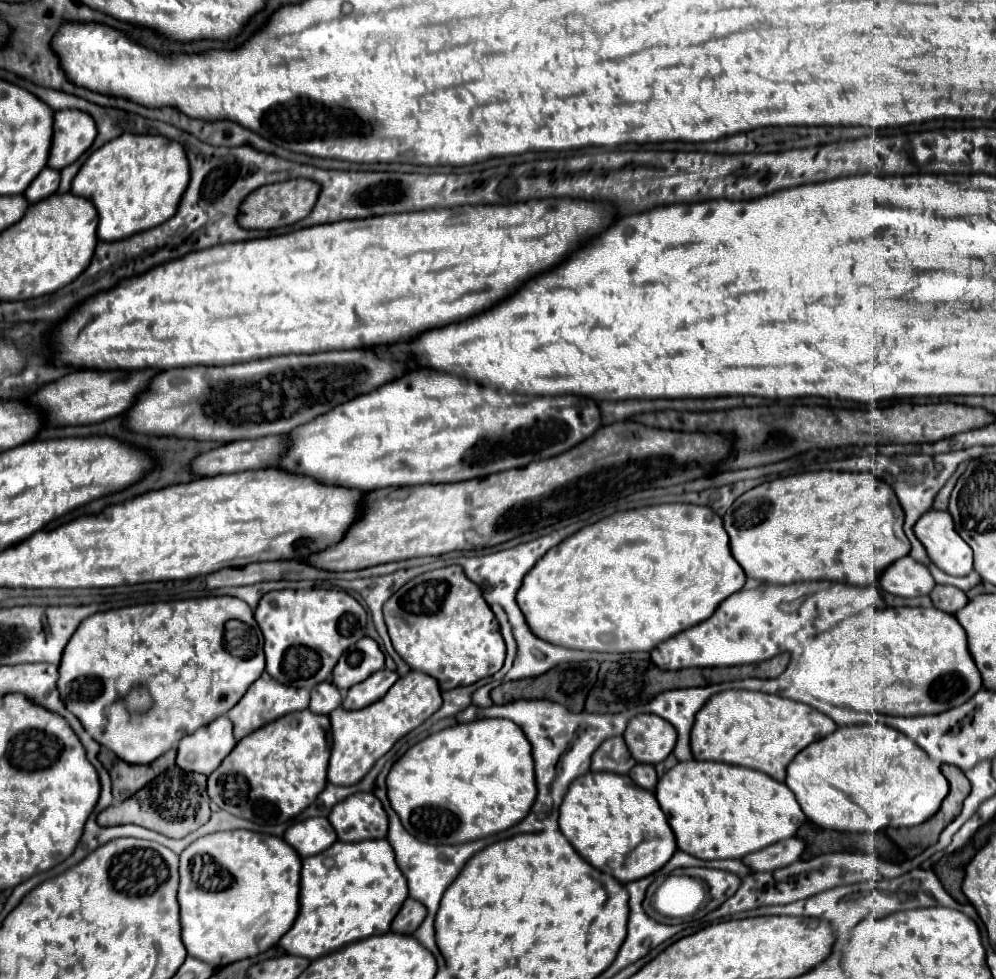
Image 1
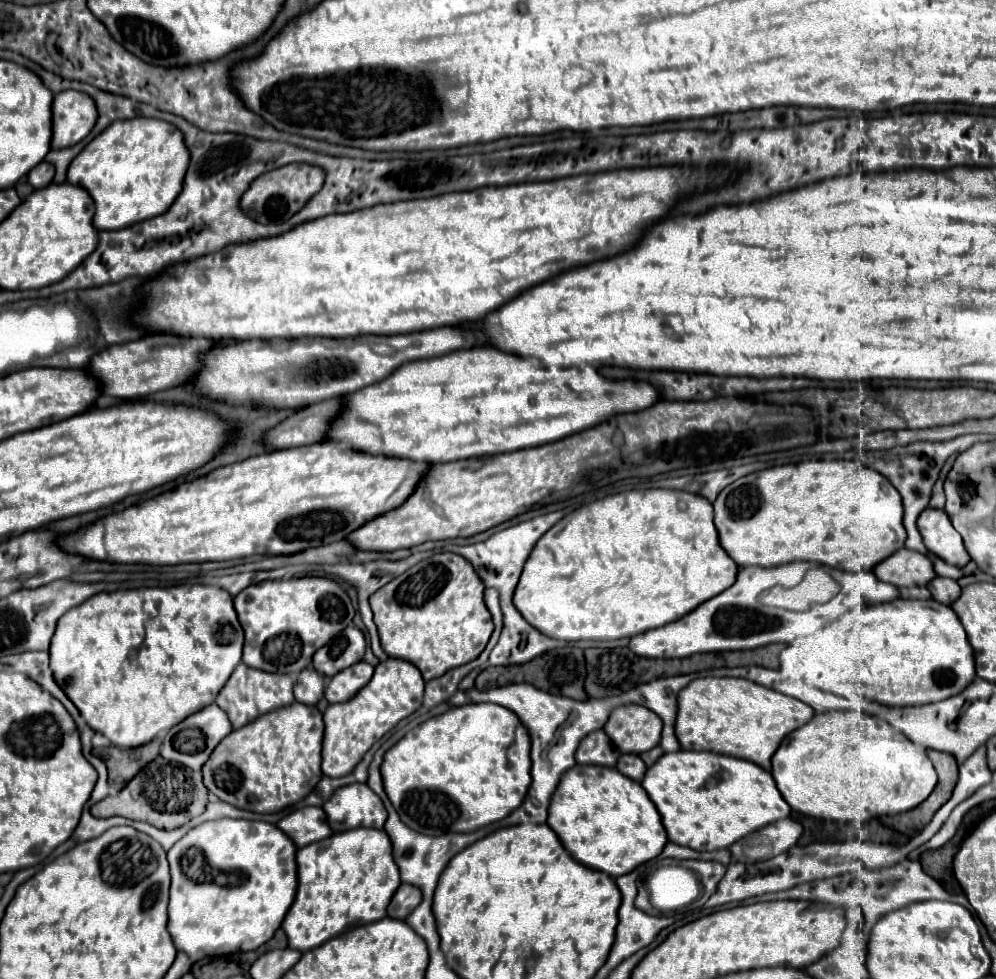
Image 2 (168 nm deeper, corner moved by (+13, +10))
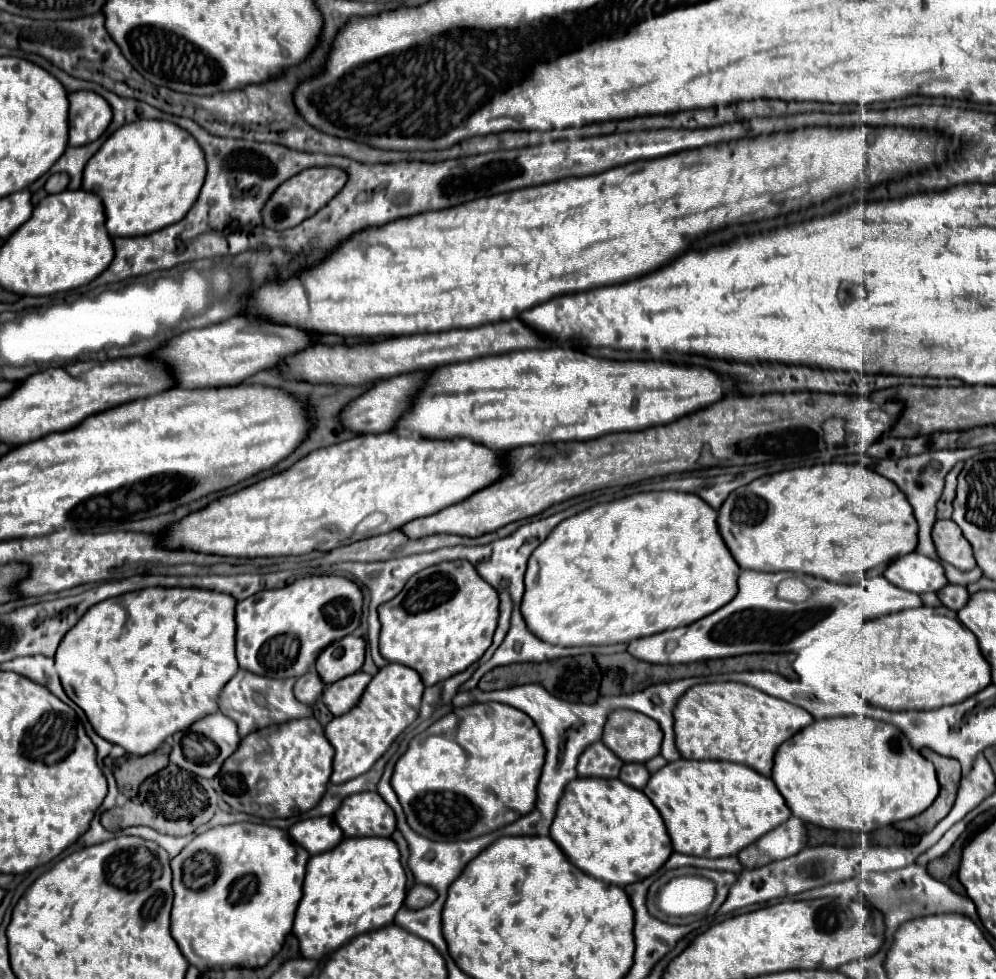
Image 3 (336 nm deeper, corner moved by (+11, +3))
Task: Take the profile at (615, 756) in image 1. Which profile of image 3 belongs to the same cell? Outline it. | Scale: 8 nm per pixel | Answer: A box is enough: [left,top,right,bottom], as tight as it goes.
[578,741,622,779]

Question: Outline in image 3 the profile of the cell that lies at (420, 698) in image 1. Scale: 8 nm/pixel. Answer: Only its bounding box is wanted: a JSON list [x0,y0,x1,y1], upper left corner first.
[326,663,424,783]

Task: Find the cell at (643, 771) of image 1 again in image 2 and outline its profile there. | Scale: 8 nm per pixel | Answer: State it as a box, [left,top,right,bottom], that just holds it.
[616,754,646,782]

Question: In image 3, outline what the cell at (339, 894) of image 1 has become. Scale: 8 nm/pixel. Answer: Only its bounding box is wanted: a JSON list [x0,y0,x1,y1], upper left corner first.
[294,837,406,959]

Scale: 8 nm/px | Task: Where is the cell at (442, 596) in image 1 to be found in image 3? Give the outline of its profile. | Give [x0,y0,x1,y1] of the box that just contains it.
[378,561,500,687]

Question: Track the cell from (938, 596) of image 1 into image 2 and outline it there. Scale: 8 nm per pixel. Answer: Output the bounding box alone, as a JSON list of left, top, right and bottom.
[928,576,960,604]

